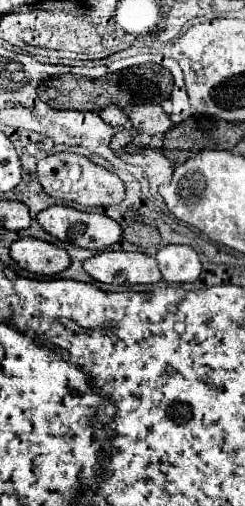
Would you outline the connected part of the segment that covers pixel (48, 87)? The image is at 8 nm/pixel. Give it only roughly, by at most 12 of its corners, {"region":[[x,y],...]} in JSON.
{"region":[[155,63],[101,79],[65,73],[43,81],[53,109],[101,111],[161,103],[173,75]]}

